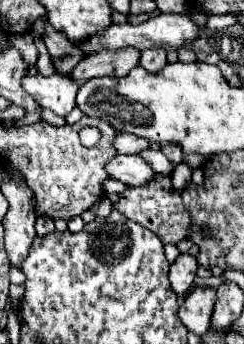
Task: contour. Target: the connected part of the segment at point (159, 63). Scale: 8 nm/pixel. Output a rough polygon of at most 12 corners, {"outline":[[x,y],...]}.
{"outline":[[161,47],[141,53],[141,67],[157,73],[167,65],[167,51]]}

